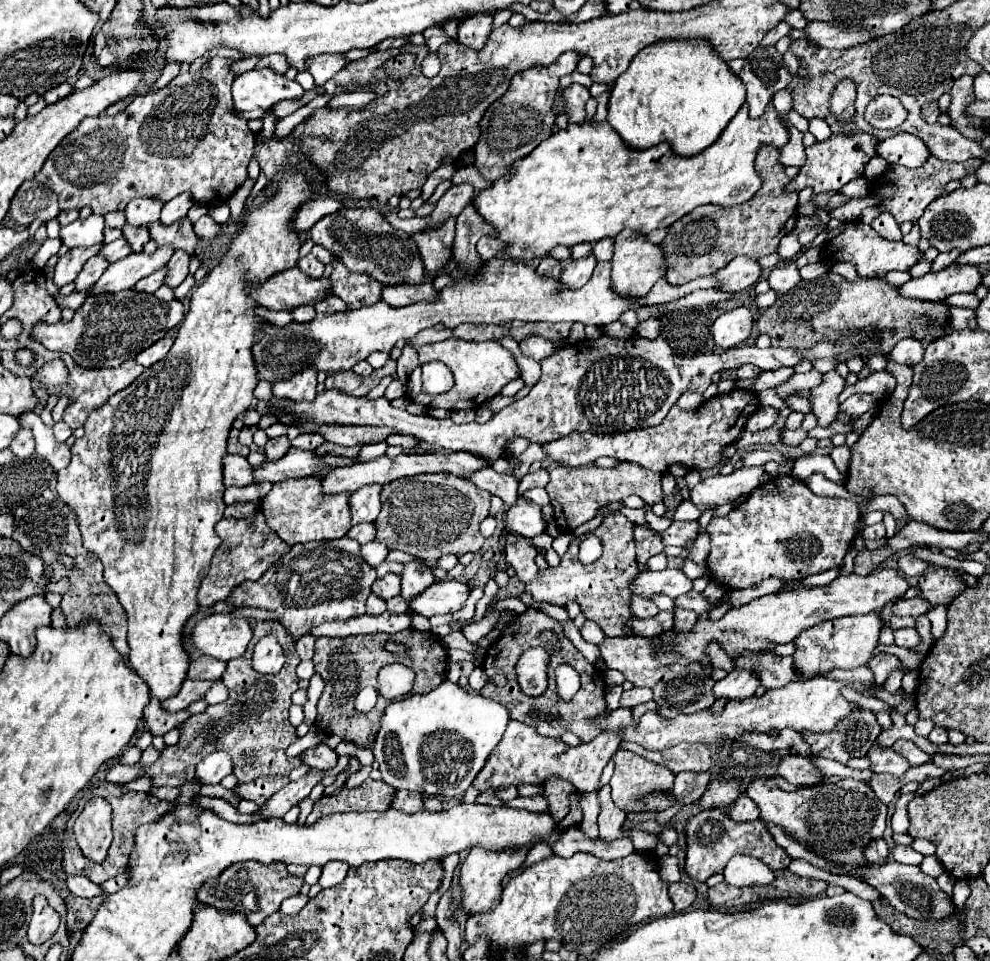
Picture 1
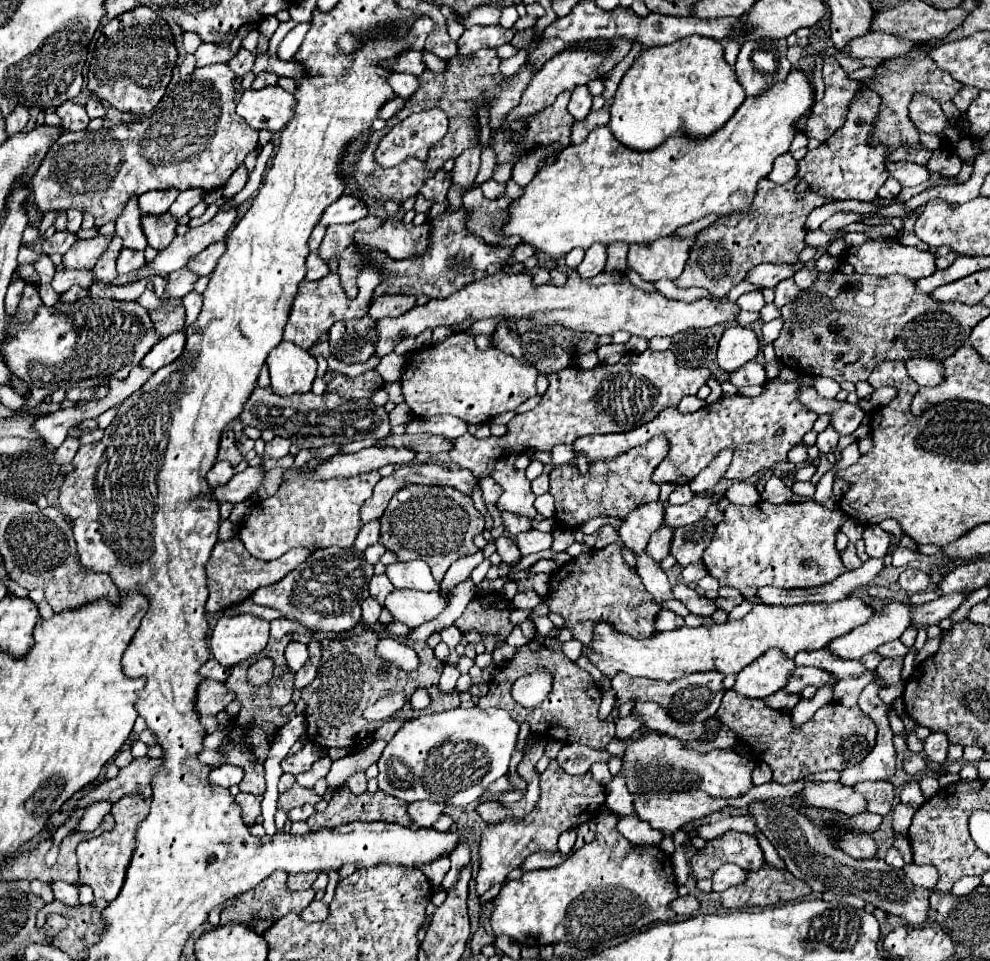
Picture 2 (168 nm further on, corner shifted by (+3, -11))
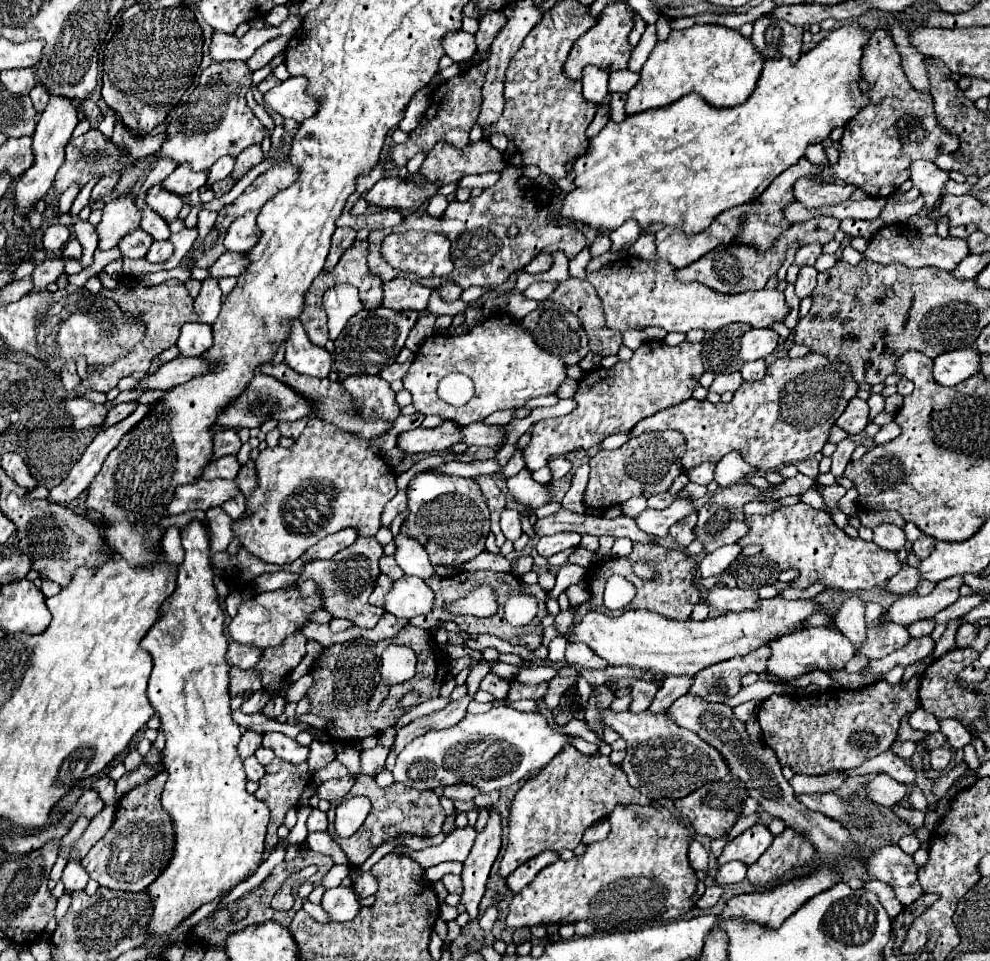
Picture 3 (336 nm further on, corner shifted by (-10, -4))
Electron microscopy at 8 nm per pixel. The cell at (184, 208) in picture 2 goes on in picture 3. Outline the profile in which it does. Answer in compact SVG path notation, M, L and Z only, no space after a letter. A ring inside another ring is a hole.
M225 155L223 159L219 159L213 167L211 167L211 175L209 175L209 181L207 181L207 187L211 185L211 183L215 183L215 181L221 181L221 179L225 179L231 171L233 171L233 167L235 167L235 157L229 157L229 155Z

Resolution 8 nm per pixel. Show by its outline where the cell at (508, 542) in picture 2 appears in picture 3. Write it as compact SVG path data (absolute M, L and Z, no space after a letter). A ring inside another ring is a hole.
M503 509L501 513L501 531L509 541L515 541L521 537L521 523L519 523L519 511L517 509Z

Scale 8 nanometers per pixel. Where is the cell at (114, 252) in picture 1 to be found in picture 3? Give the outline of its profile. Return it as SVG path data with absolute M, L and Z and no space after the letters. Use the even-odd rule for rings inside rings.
M155 241L145 259L149 259L151 263L163 263L171 257L171 253L173 253L171 241Z

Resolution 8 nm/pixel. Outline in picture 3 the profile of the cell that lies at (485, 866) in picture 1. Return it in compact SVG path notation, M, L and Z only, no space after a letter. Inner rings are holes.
M567 747L563 755L557 755L517 791L509 813L509 845L501 859L501 877L511 875L521 863L543 851L575 849L587 827L609 817L617 805L625 803L649 805L651 799L631 787L621 765L613 765L607 755L595 753L587 757L575 747Z

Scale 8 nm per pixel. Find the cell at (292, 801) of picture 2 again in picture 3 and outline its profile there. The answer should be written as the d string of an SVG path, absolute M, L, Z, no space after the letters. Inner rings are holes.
M347 775L343 779L325 781L319 787L319 797L321 799L327 799L327 801L337 801L337 799L341 799L341 797L345 797L349 793L349 789L353 787L353 783L355 783L355 777L353 775Z

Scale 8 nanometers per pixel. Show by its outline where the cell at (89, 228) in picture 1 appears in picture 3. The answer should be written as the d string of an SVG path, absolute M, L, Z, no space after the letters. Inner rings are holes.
M53 223L53 225L49 225L49 227L45 229L43 247L45 247L47 251L57 251L57 249L61 249L61 247L67 243L69 237L71 237L69 227L65 227L65 225L61 225L61 223Z

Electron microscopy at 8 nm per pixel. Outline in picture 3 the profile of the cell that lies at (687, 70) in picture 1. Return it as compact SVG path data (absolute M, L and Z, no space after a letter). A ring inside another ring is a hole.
M693 25L689 29L681 29L681 31L671 31L669 37L661 43L655 45L655 49L651 51L647 63L641 69L641 81L627 93L627 113L641 113L641 111L649 111L649 109L657 109L663 107L665 103L675 103L677 99L689 95L691 91L699 93L709 105L713 107L735 107L739 103L743 103L751 91L755 89L755 83L761 75L761 67L763 67L765 59L763 55L759 55L751 43L751 39L743 37L739 31L733 31L729 27L721 27L721 25Z

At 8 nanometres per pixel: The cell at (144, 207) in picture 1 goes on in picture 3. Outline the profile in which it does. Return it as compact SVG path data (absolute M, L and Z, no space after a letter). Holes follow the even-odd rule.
M183 163L163 181L163 187L167 187L167 191L171 191L175 195L191 193L191 191L195 191L207 183L207 175L209 175L207 169L205 171L193 171L189 163Z

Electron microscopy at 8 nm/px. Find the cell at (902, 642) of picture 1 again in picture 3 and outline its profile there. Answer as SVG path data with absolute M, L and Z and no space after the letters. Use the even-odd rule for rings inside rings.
M883 621L883 623L873 623L867 627L867 637L857 651L859 655L867 659L883 659L885 655L901 649L909 641L909 631L903 625Z

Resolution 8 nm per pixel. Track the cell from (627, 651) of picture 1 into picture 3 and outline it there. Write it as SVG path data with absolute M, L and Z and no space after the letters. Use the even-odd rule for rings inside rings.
M763 645L745 657L705 667L699 675L695 675L695 683L689 693L699 695L709 703L721 703L725 697L733 697L741 689L741 677L745 673L767 671L767 657L771 657L771 649Z

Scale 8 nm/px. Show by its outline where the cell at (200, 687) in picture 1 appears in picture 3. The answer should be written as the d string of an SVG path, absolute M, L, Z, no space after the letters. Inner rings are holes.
M239 667L231 669L231 685L229 685L231 697L237 697L239 693L257 691L257 689L261 689L261 675L257 669L247 669L247 671Z

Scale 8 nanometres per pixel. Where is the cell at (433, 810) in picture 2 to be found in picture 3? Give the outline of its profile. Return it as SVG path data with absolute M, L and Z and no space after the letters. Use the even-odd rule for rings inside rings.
M455 783L455 785L451 785L451 787L445 787L445 791L443 791L443 795L449 797L449 799L453 799L453 801L455 801L455 799L471 801L477 793L479 793L479 789L473 787L473 785L469 785L469 783Z

